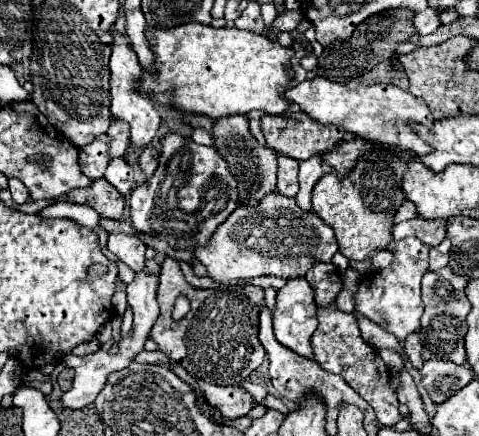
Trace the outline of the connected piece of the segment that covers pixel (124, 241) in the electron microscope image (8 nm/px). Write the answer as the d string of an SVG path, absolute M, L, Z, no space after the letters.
M110 235L108 251L114 253L122 263L126 263L135 273L145 265L146 247L138 237Z

